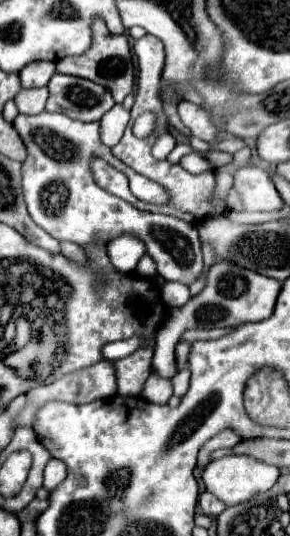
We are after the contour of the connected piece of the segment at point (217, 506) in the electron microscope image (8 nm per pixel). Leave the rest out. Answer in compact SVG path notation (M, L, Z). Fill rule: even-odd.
M204 491L204 493L200 495L200 509L202 509L204 515L216 517L216 515L220 515L220 513L226 509L226 505L224 505L220 499L216 499L212 493Z

